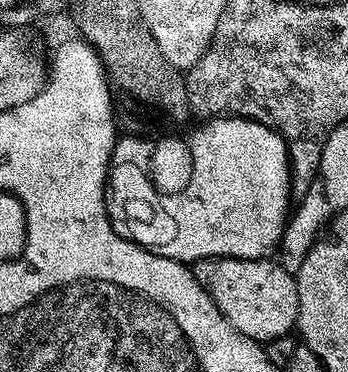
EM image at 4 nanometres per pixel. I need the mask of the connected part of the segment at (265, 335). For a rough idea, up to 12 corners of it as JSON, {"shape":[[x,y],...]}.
{"shape":[[207,257],[196,276],[243,337],[298,323],[298,283],[273,260]]}

